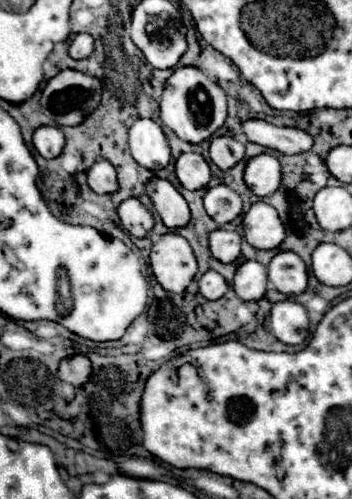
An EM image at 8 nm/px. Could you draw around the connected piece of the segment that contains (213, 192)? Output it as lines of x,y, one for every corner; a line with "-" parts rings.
215,185
207,189
203,203
205,203
207,215
213,217
217,223
233,221
243,207
241,197
235,191
231,191
227,185

